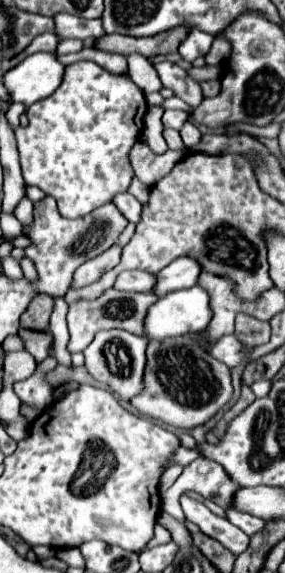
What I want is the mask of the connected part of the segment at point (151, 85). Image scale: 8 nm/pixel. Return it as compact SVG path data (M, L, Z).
M132 54L128 56L128 68L130 68L130 78L144 90L144 94L162 90L162 82L148 58Z

